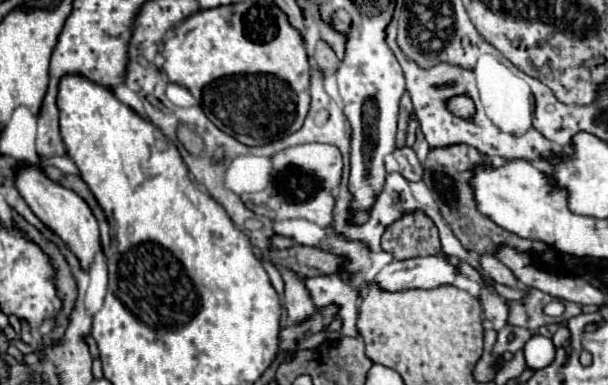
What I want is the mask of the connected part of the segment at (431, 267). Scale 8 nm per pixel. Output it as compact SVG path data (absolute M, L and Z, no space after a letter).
M424 256L392 260L378 272L374 282L384 290L408 290L408 288L436 288L452 284L458 276L458 262L448 256Z

